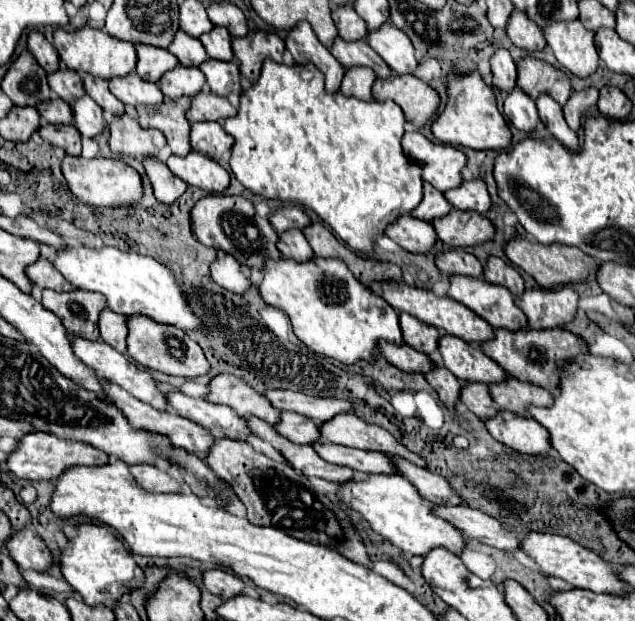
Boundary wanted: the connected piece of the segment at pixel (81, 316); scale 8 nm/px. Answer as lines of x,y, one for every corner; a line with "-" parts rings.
43,290
41,304
63,322
69,334
77,334
85,340
99,340
97,320
101,310
105,308
105,298
101,298
101,294
85,290

